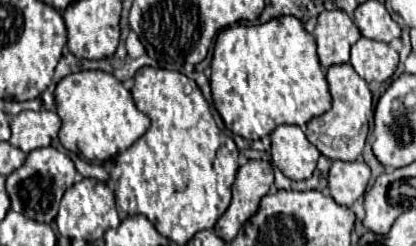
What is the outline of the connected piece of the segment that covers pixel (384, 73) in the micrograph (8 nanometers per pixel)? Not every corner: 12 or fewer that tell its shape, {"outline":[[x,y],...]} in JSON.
{"outline":[[359,38],[351,66],[365,82],[389,80],[399,54],[385,42]]}

